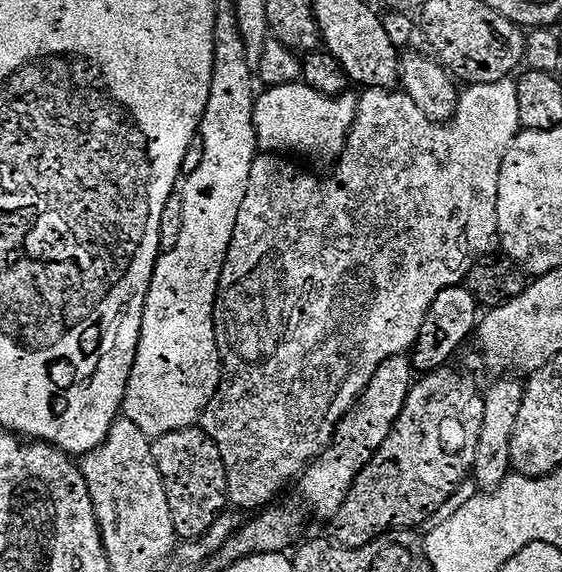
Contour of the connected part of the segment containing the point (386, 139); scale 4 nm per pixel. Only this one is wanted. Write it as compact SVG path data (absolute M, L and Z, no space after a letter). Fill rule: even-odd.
M508 79L493 83L483 83L482 85L472 85L470 84L464 92L460 94L460 101L457 105L457 113L454 114L452 120L448 123L440 123L435 121L427 110L421 105L421 103L413 96L411 96L407 91L401 91L397 93L396 88L391 89L379 89L374 87L369 87L364 90L365 94L360 94L357 103L357 118L355 123L351 127L349 132L349 137L345 141L345 149L341 153L340 157L337 158L335 162L334 171L330 177L312 177L309 173L304 173L297 165L292 165L290 158L285 155L274 155L272 152L265 151L262 152L254 159L253 166L251 167L251 179L252 181L257 181L257 185L253 185L253 189L277 189L277 193L250 193L244 195L243 204L239 207L239 216L235 221L235 232L231 237L231 243L233 246L229 249L229 261L235 263L235 261L243 261L243 271L235 273L230 276L224 276L221 282L225 285L225 289L253 289L253 293L261 293L261 321L273 321L273 357L269 357L269 361L265 361L265 365L257 365L257 369L240 369L238 365L234 364L232 368L224 374L223 380L221 382L221 388L218 389L217 394L211 399L211 403L206 407L204 415L201 416L199 425L200 428L205 430L205 434L211 438L215 444L219 447L221 452L221 458L225 464L225 478L229 480L229 491L227 494L228 500L233 501L241 509L257 509L260 510L262 507L268 506L269 501L289 480L294 477L294 479L300 478L304 474L307 466L314 459L321 456L325 452L327 447L319 447L319 437L321 433L325 431L336 430L335 419L333 419L333 407L339 403L341 395L347 393L347 389L353 389L355 387L361 393L364 392L367 387L369 380L367 374L372 372L375 367L389 357L399 356L401 354L408 354L412 350L413 346L417 343L420 337L420 329L423 327L424 320L427 319L428 309L431 307L435 301L435 297L439 295L441 291L445 288L451 288L453 285L460 285L466 280L466 277L471 270L478 268L481 256L488 251L492 245L495 245L495 238L498 236L497 231L497 196L493 194L493 181L499 181L499 173L497 172L497 165L503 167L503 159L507 155L507 150L505 150L505 145L511 147L509 137L515 140L516 135L513 134L513 129L516 129L519 133L522 132L523 126L520 121L520 109L519 109L519 95L517 94L517 82L513 79ZM351 249L357 249L361 257L349 257L347 253L351 253Z

